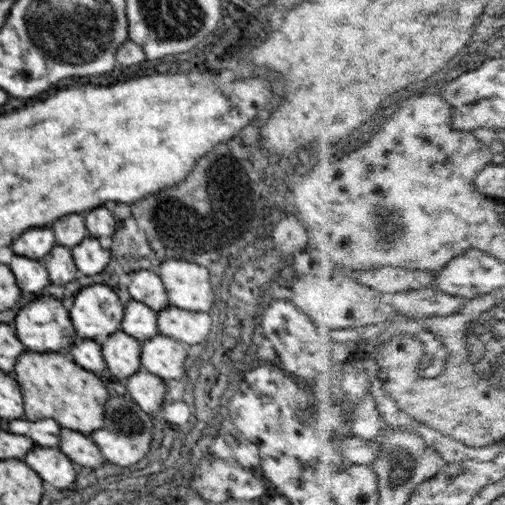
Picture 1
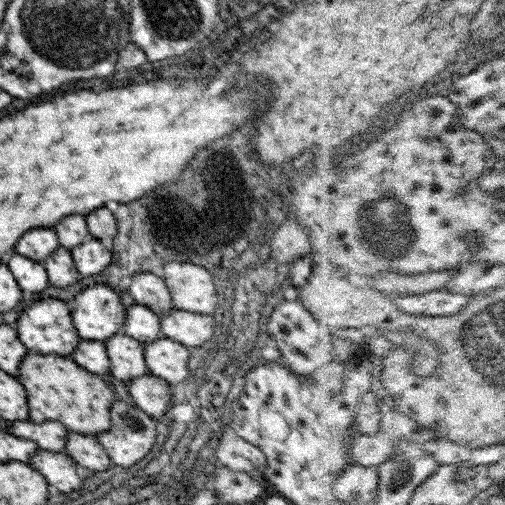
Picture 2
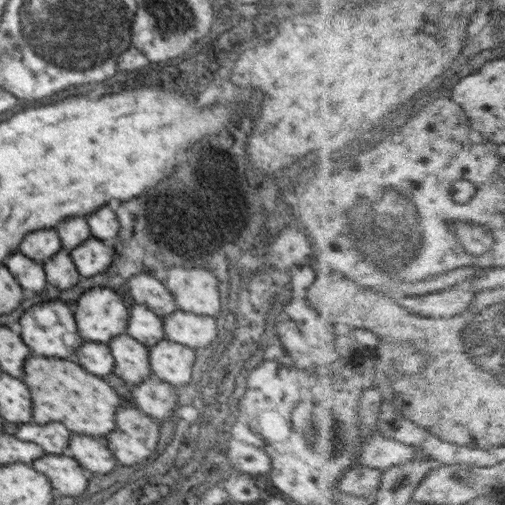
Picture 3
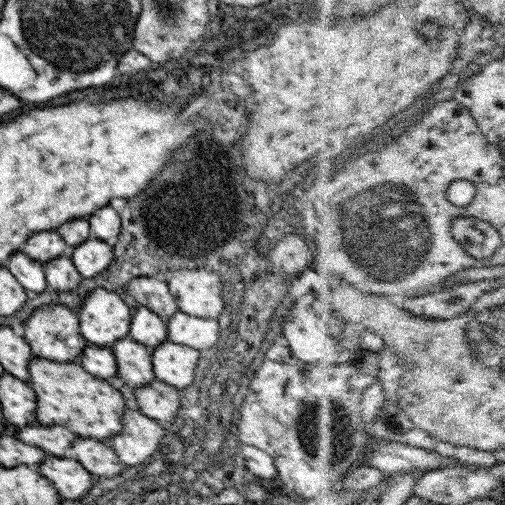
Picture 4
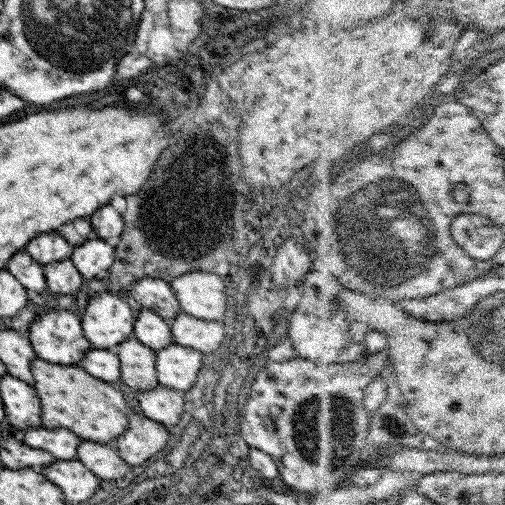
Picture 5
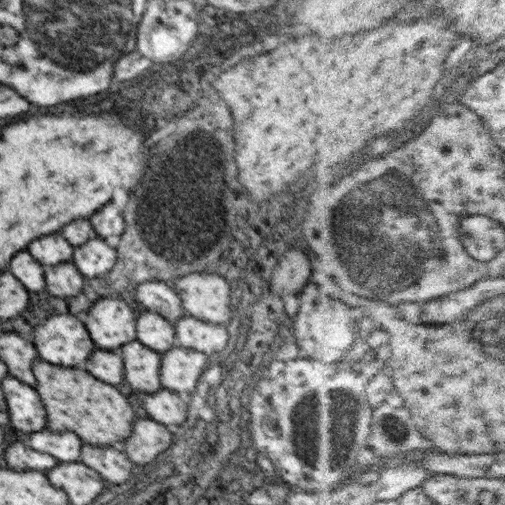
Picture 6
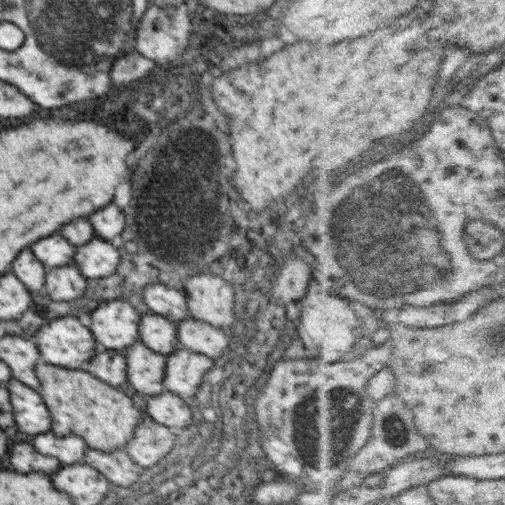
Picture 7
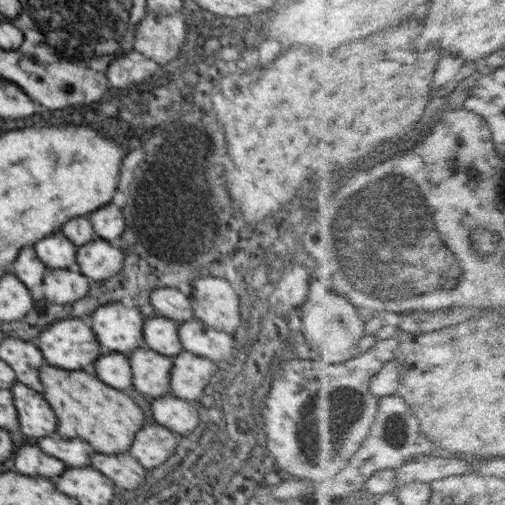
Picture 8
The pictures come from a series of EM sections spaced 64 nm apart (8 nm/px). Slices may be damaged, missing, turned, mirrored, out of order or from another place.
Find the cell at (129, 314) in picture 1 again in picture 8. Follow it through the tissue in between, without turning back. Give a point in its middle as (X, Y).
(160, 334)

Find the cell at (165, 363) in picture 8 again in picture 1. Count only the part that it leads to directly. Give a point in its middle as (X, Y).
(123, 355)

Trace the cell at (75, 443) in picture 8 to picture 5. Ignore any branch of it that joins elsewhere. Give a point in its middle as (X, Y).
(60, 443)

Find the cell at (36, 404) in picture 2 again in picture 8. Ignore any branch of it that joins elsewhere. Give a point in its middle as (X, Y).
(102, 416)

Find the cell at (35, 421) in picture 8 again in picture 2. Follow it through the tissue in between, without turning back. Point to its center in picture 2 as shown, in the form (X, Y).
(11, 403)

